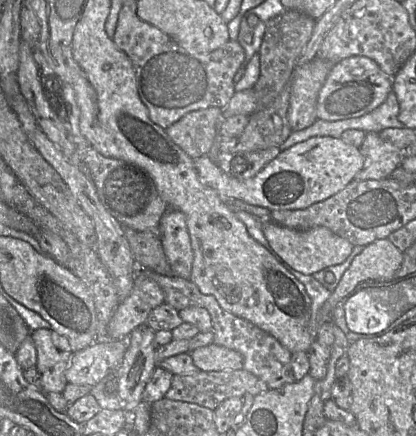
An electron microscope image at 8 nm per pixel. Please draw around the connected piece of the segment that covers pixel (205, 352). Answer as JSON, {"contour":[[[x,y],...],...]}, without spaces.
{"contour":[[[214,343],[189,352],[194,365],[201,371],[233,371],[243,369],[242,355]]]}

